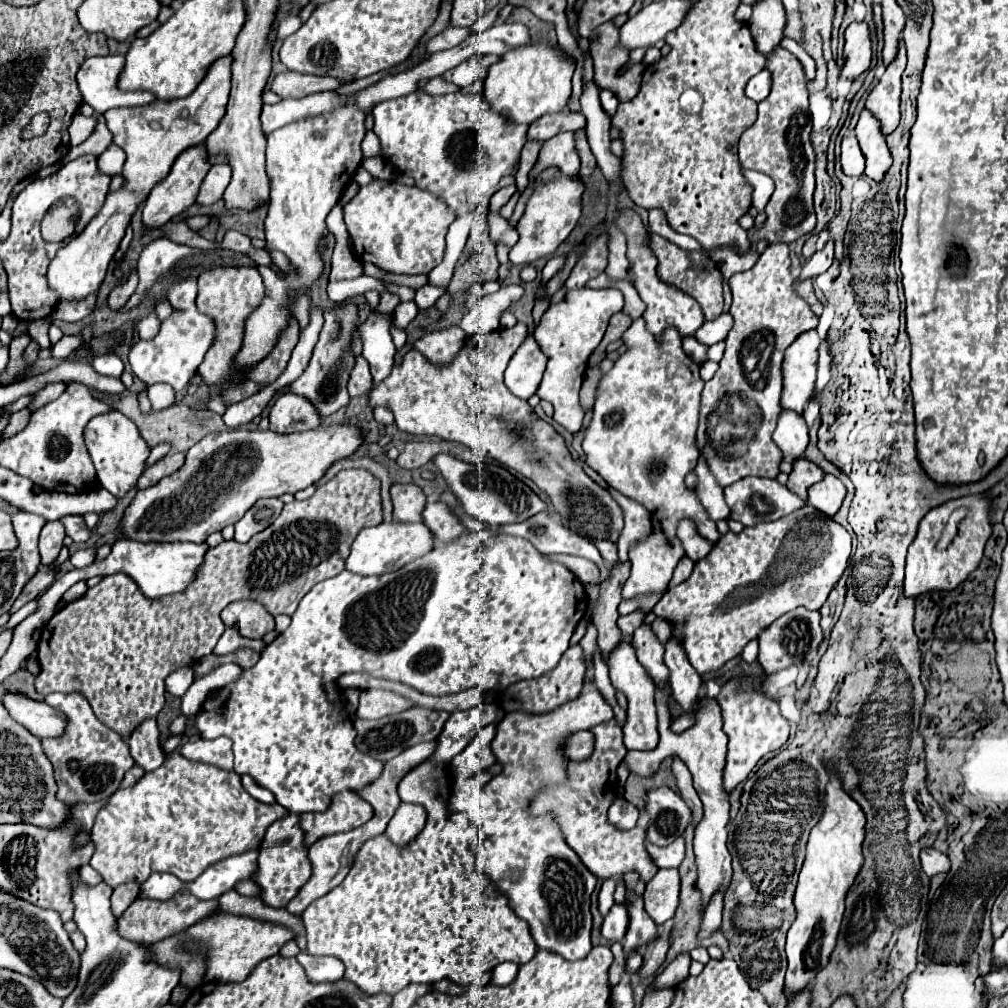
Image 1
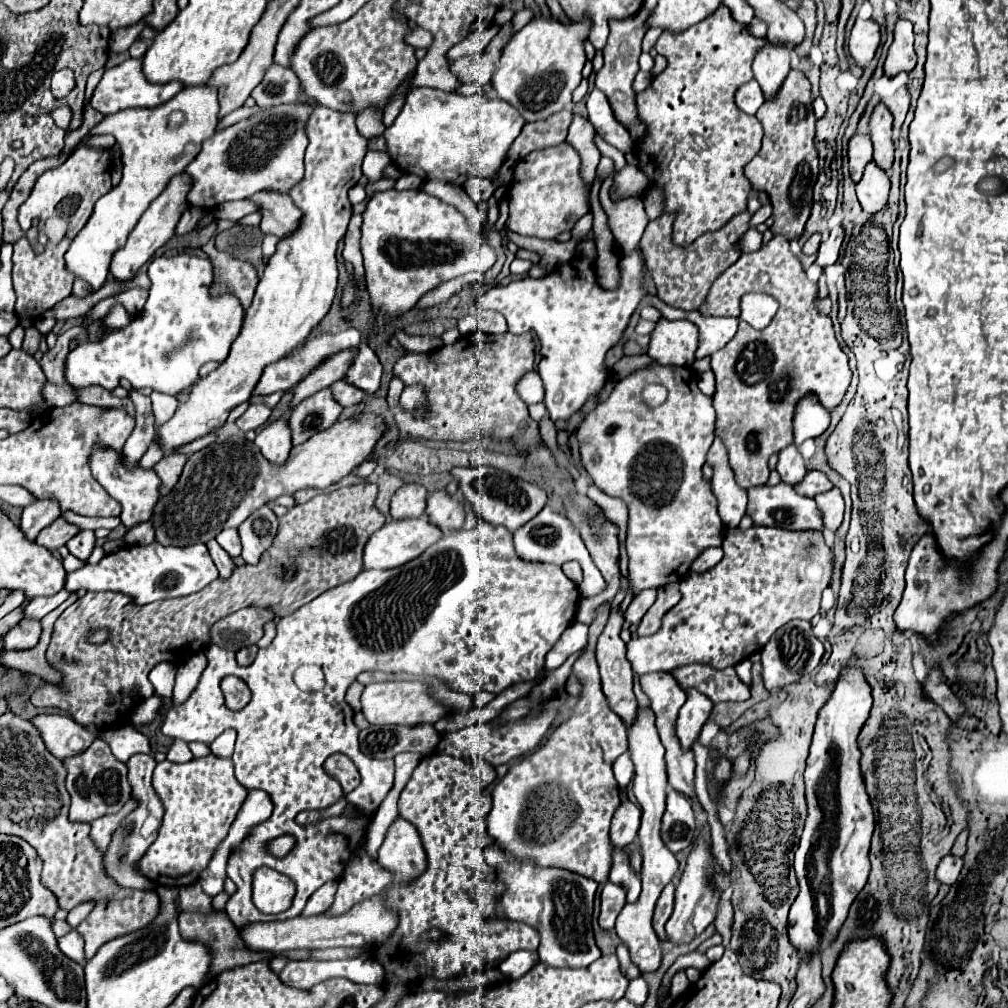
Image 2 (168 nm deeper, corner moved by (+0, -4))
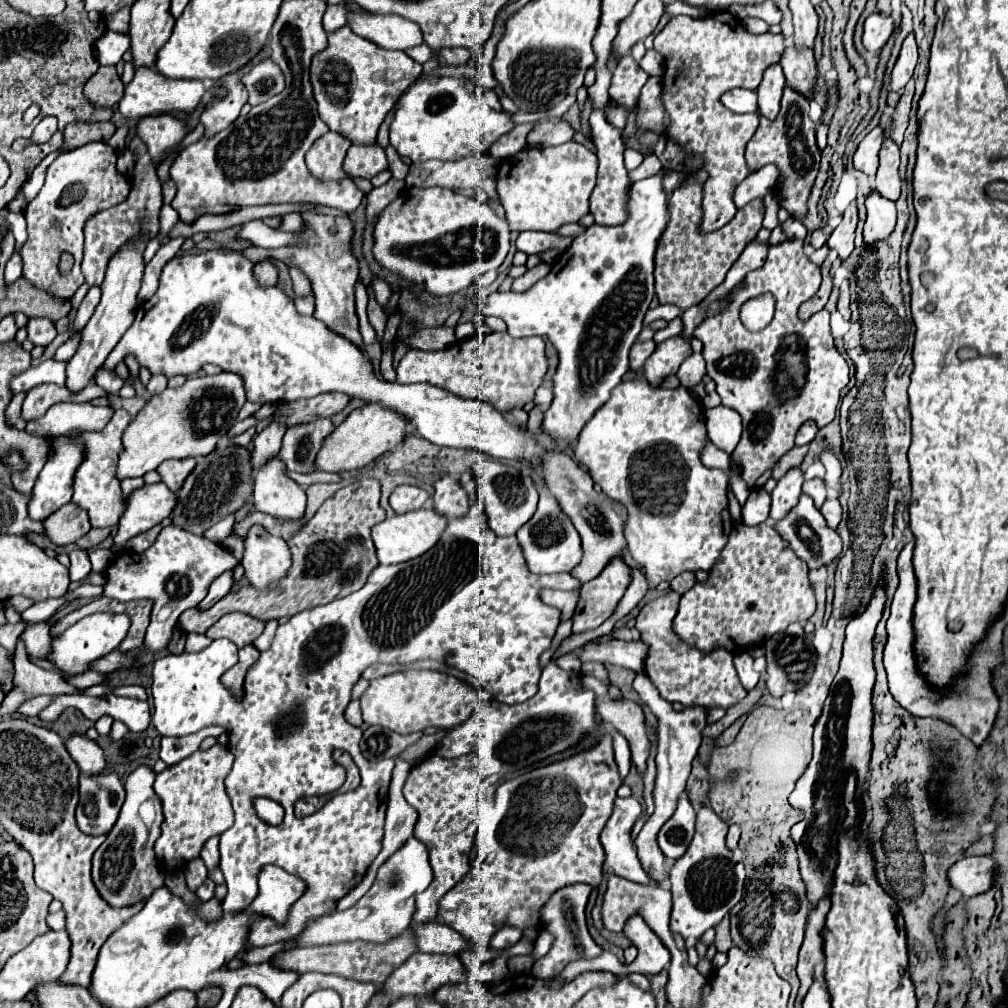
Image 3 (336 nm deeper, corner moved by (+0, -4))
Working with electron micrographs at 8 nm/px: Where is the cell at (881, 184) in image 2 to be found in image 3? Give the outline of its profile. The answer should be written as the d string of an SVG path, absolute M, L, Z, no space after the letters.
M875 191L865 201L867 207L867 221L863 239L871 247L883 239L887 239L895 229L895 203L885 201L883 197L877 197Z

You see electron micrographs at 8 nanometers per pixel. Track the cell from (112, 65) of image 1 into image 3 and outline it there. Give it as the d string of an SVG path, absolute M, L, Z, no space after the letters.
M141 67L135 71L133 81L125 87L125 95L119 101L119 111L125 117L143 117L159 113L185 113L191 115L205 95L205 85L201 81L173 81L165 75L155 73L153 69Z

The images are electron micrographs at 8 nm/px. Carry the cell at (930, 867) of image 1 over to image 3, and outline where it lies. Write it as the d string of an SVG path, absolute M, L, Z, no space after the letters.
M965 857L949 869L951 887L959 889L965 897L975 897L993 887L999 865L993 857Z

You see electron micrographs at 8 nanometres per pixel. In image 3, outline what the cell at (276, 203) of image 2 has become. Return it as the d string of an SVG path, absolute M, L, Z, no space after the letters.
M315 211L303 213L303 219L307 223L307 229L301 233L301 237L305 239L303 247L299 247L299 249L289 249L289 247L265 249L253 246L242 253L254 263L272 258L297 265L313 285L313 293L315 293L313 317L323 321L333 333L345 337L347 341L351 341L353 345L363 349L363 339L359 333L359 319L355 313L355 295L353 295L355 281L359 277L359 263L351 251L353 221L349 217L331 217L331 215L323 215L323 213L315 213Z

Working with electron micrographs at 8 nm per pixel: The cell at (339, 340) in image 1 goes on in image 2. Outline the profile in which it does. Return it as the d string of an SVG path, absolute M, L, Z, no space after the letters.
M325 387L315 395L303 399L297 407L293 407L289 417L293 429L293 445L307 441L319 429L331 427L339 419L341 411L343 407L335 401L331 387Z

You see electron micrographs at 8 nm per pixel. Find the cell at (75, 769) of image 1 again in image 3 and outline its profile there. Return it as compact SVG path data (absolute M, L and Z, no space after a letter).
M103 773L97 777L81 775L77 825L87 835L107 835L125 799L125 789L115 773Z

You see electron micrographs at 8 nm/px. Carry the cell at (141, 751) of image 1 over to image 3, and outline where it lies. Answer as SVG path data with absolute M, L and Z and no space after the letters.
M141 765L137 767L125 781L125 803L121 807L119 819L103 845L93 855L93 883L101 895L103 901L111 907L125 907L135 905L147 897L159 887L163 887L163 869L161 863L155 857L153 845L161 833L161 801L153 791L155 773L153 769Z

